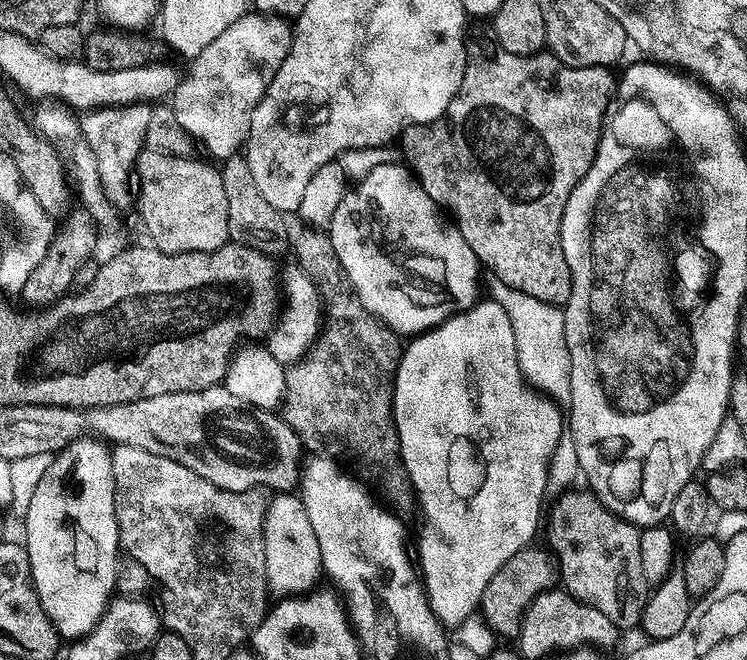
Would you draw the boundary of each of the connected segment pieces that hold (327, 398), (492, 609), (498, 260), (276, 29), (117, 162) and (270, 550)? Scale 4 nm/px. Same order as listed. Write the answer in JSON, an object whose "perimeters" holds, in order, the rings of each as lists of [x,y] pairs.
{"perimeters":[[[[306,231],[308,232],[302,233],[297,240],[295,237],[294,260],[318,290],[322,305],[322,323],[316,340],[308,347],[308,352],[296,364],[287,365],[282,401],[283,418],[309,453],[333,458],[341,458],[340,456],[344,454],[352,455],[354,458],[352,464],[356,467],[355,475],[363,477],[365,485],[373,485],[375,475],[390,482],[392,492],[387,503],[400,514],[416,512],[418,497],[408,477],[408,471],[404,469],[404,464],[400,460],[400,439],[392,418],[392,384],[396,381],[396,371],[400,365],[401,337],[381,324],[376,316],[371,316],[366,306],[362,306],[352,283],[342,270],[342,262],[338,262],[338,254],[334,254],[334,246],[327,231]]],[[[529,546],[514,554],[514,558],[510,558],[506,566],[502,566],[498,574],[494,574],[494,578],[490,578],[490,586],[486,586],[482,615],[494,629],[497,637],[515,637],[519,633],[521,622],[524,621],[524,613],[534,602],[536,595],[549,591],[557,579],[558,572],[554,567],[553,557],[547,551],[544,553],[542,549],[536,547]]],[[[469,39],[466,43],[466,70],[462,78],[462,86],[456,97],[450,102],[446,115],[438,120],[431,120],[428,124],[411,124],[406,126],[398,137],[398,147],[403,152],[403,163],[416,173],[422,190],[434,198],[434,202],[445,213],[450,214],[456,229],[466,238],[466,246],[474,250],[476,259],[485,269],[493,273],[495,279],[501,280],[506,286],[514,290],[522,290],[522,294],[530,294],[530,298],[538,298],[547,304],[563,306],[568,303],[572,289],[572,275],[570,266],[566,266],[566,258],[562,254],[560,245],[560,223],[562,214],[566,210],[566,202],[570,194],[578,186],[580,179],[590,170],[600,145],[600,134],[604,130],[606,117],[609,115],[608,103],[613,103],[614,93],[618,88],[618,80],[611,76],[607,67],[602,68],[573,68],[560,63],[551,51],[535,52],[532,56],[510,54],[510,50],[502,50],[495,42],[483,44],[480,40]]],[[[248,14],[238,18],[200,54],[191,57],[189,64],[192,65],[188,68],[188,76],[186,72],[180,85],[170,97],[170,105],[174,114],[177,115],[177,122],[192,138],[197,141],[200,139],[220,162],[237,155],[243,149],[248,138],[252,112],[267,92],[268,84],[271,83],[276,71],[280,68],[280,63],[286,58],[288,45],[292,43],[292,28],[289,25],[284,25],[287,23],[283,19],[268,14],[261,19],[264,21],[260,24],[260,44],[256,44],[252,48],[252,31],[255,30],[256,24],[251,18],[252,16]]],[[[127,104],[121,108],[88,110],[79,117],[80,129],[84,135],[84,140],[90,146],[90,150],[98,162],[98,178],[100,179],[100,184],[104,187],[104,193],[109,203],[116,210],[128,208],[131,204],[133,207],[134,169],[137,167],[137,160],[140,153],[146,148],[147,126],[150,124],[152,111],[153,109],[146,104]]],[[[276,494],[269,499],[264,519],[264,541],[266,542],[266,578],[269,589],[275,595],[277,592],[277,597],[300,598],[317,587],[315,584],[322,580],[324,571],[322,550],[318,550],[318,537],[314,535],[314,526],[310,526],[310,518],[306,518],[306,510],[299,495]]]]}

